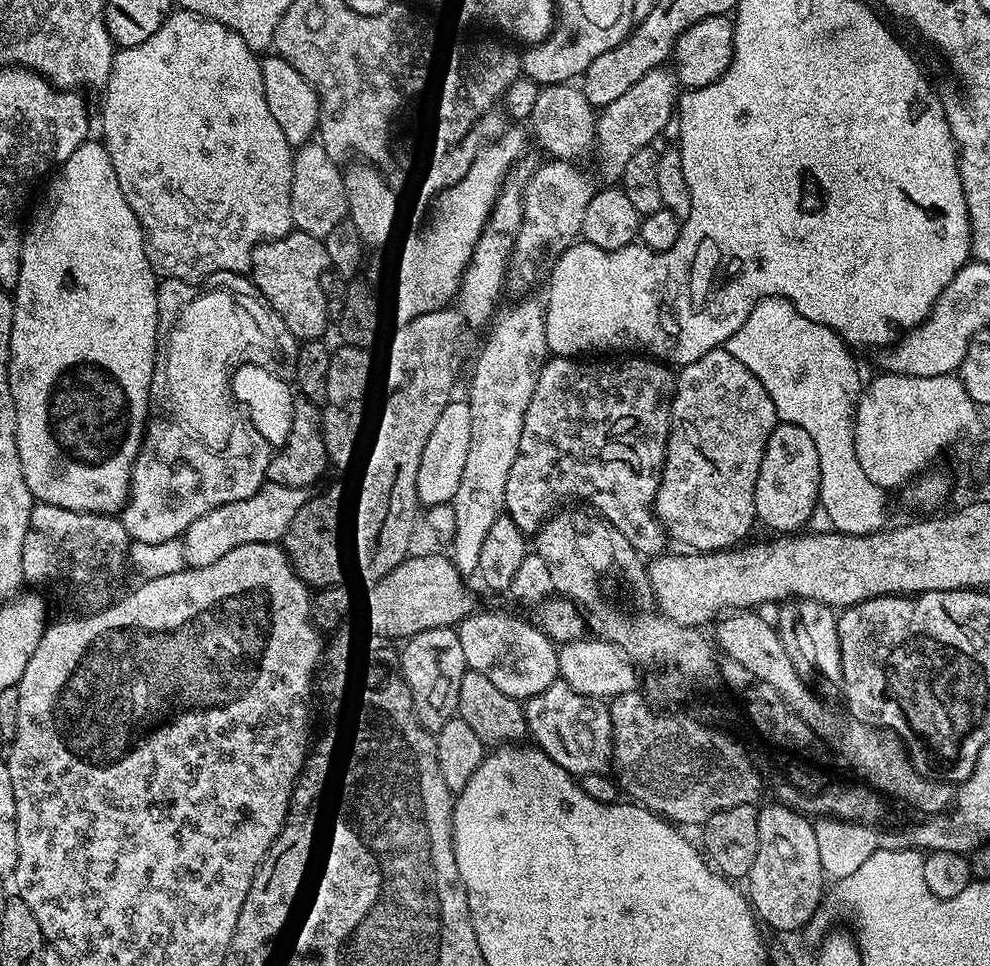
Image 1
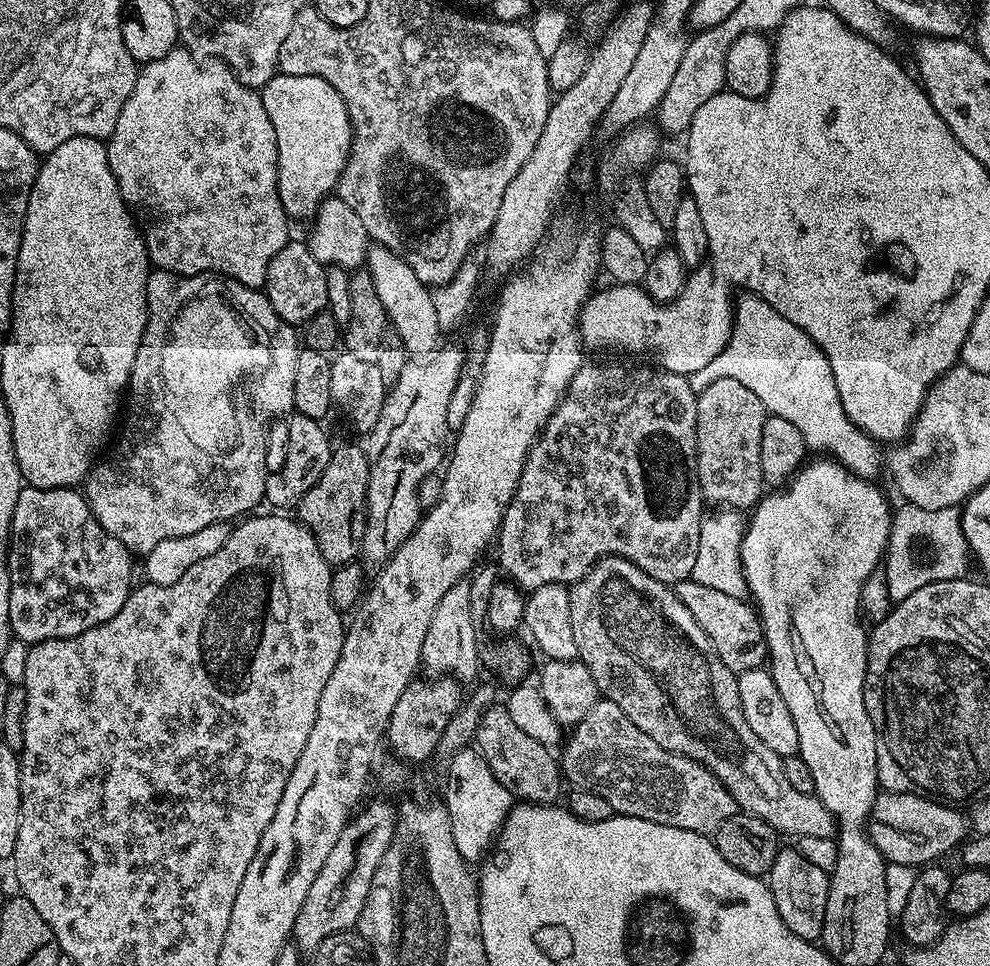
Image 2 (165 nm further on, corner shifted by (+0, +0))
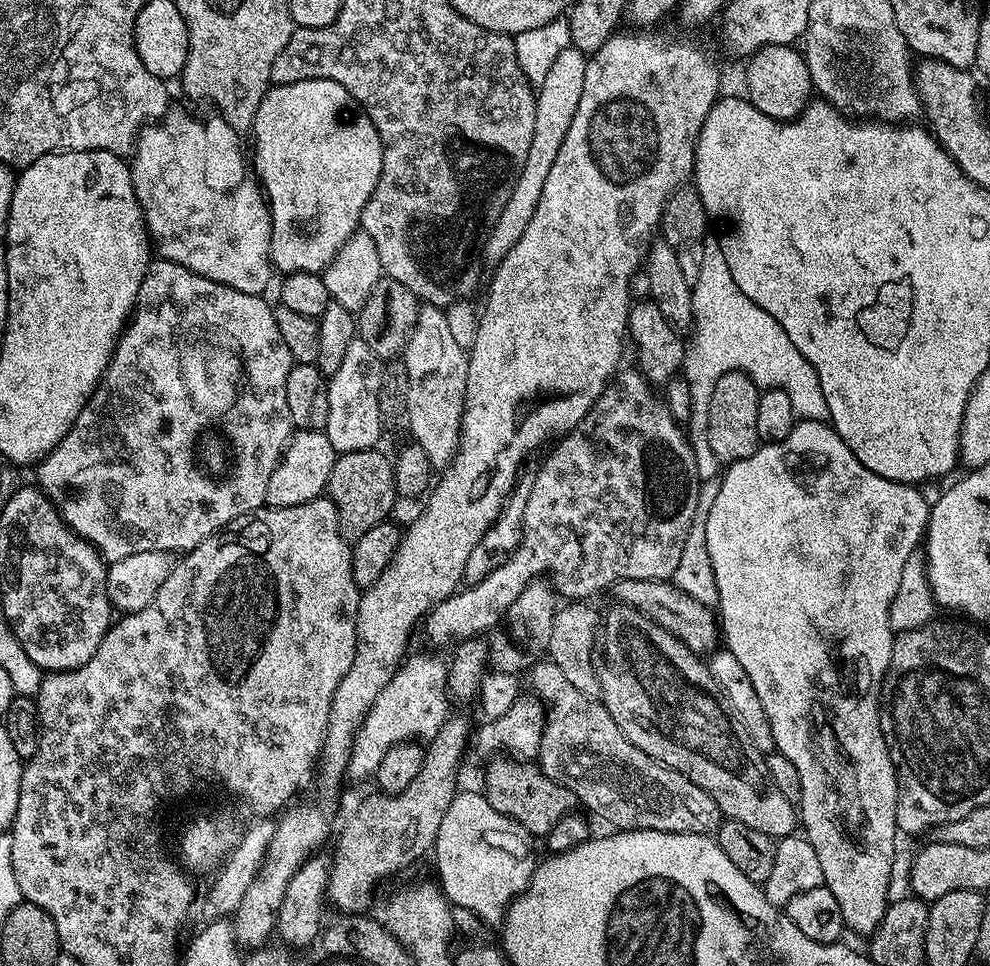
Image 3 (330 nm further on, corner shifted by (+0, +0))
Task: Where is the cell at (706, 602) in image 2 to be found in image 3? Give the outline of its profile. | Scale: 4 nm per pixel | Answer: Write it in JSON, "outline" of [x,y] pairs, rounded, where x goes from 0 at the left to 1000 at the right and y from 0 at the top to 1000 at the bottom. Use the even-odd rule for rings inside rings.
{"outline":[[[626,600],[623,605],[618,606],[616,610],[617,616],[620,615],[623,618],[621,619],[627,625],[633,625],[634,628],[639,629],[640,631],[644,631],[648,635],[653,640],[657,640],[662,644],[665,648],[669,648],[669,652],[673,652],[677,656],[681,656],[681,660],[685,660],[688,663],[691,668],[698,673],[698,675],[702,675],[704,677],[718,677],[722,675],[725,671],[725,664],[728,661],[729,655],[725,649],[725,638],[722,633],[716,627],[710,626],[709,623],[705,623],[705,621],[699,619],[696,615],[690,614],[689,611],[685,609],[682,605],[673,601],[673,600]]]}

